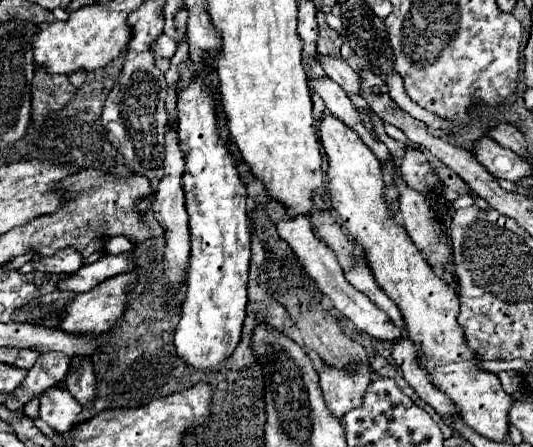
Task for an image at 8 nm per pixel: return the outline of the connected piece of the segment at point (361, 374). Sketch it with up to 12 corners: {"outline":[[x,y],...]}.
{"outline":[[323,362],[319,378],[337,418],[361,404],[367,364],[347,372]]}

